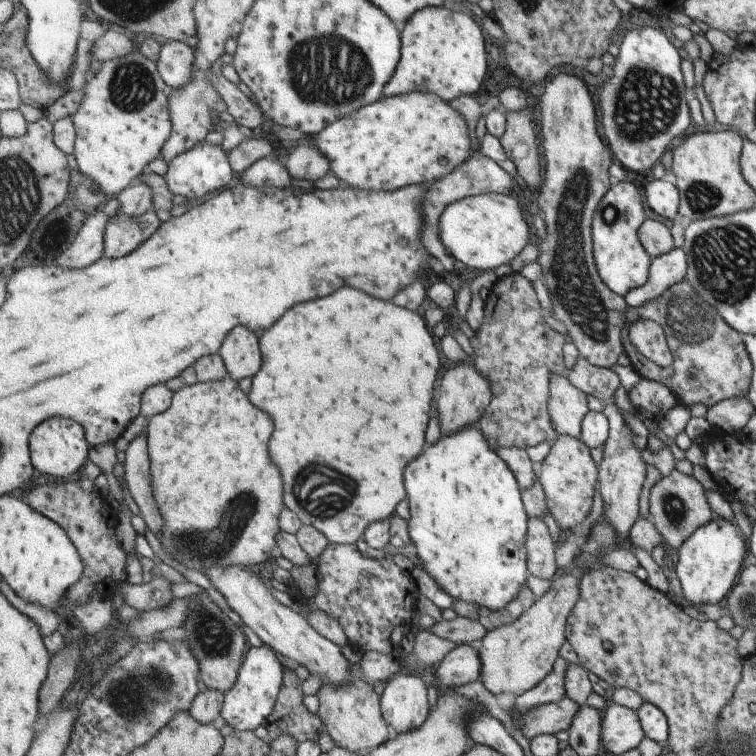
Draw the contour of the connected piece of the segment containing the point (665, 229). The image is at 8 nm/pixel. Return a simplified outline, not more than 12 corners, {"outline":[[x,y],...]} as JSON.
{"outline":[[649,218],[641,226],[641,244],[653,259],[676,248],[672,229]]}

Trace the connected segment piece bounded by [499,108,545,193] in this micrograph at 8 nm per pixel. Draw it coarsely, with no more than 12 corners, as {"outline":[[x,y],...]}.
{"outline":[[528,108],[507,113],[500,138],[517,174],[543,186],[539,142]]}

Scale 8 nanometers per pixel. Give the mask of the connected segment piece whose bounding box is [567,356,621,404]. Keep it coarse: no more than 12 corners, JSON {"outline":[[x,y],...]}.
{"outline":[[579,356],[567,374],[581,392],[606,404],[621,386],[615,370]]}

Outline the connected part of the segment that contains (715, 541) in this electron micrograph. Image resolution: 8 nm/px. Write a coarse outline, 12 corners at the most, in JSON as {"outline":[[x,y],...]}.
{"outline":[[715,515],[678,549],[675,577],[693,606],[731,591],[745,554]]}

